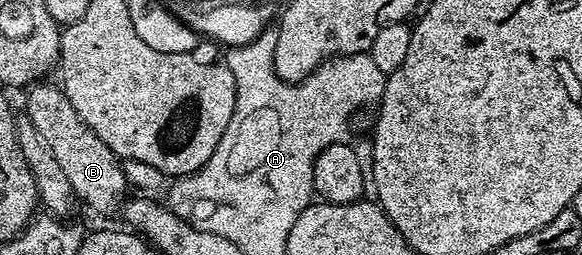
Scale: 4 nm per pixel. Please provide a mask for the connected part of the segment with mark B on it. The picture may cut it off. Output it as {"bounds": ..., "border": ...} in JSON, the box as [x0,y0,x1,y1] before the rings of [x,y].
{"bounds":[25,83,128,211],"border":[[[38,83],[29,88],[25,118],[30,119],[36,131],[45,136],[46,143],[52,148],[57,164],[64,169],[77,198],[94,211],[110,211],[114,206],[115,210],[127,194],[128,176],[122,171],[122,163],[114,151],[108,149],[108,145],[104,145],[104,141],[100,141],[100,137],[96,137],[88,125],[84,125],[76,109],[72,109],[65,92],[57,86],[54,88],[44,84]]]}

